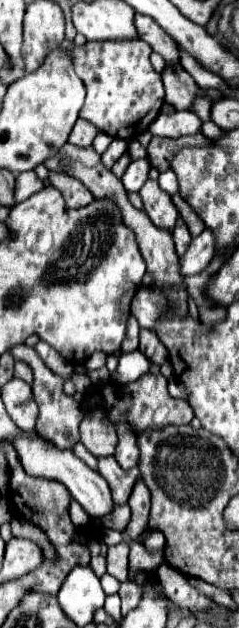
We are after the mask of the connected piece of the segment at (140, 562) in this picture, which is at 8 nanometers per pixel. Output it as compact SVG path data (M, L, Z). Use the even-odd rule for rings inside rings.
M131 541L129 547L131 547L131 553L129 553L129 579L131 581L135 579L133 575L137 575L139 571L141 573L143 571L153 571L153 569L157 569L163 563L161 551L147 553L145 545L141 545L139 541Z

